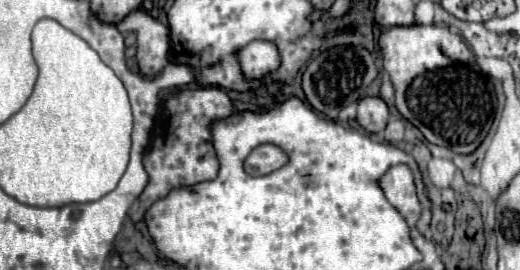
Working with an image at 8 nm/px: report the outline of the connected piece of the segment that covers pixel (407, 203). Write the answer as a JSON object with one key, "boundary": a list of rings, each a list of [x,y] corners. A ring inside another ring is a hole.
{"boundary":[[[405,164],[389,168],[381,178],[379,186],[383,188],[383,194],[387,200],[397,208],[407,224],[411,226],[411,238],[413,240],[427,240],[421,236],[421,232],[415,228],[415,222],[421,214],[421,204],[417,197],[417,184],[415,176]]]}

